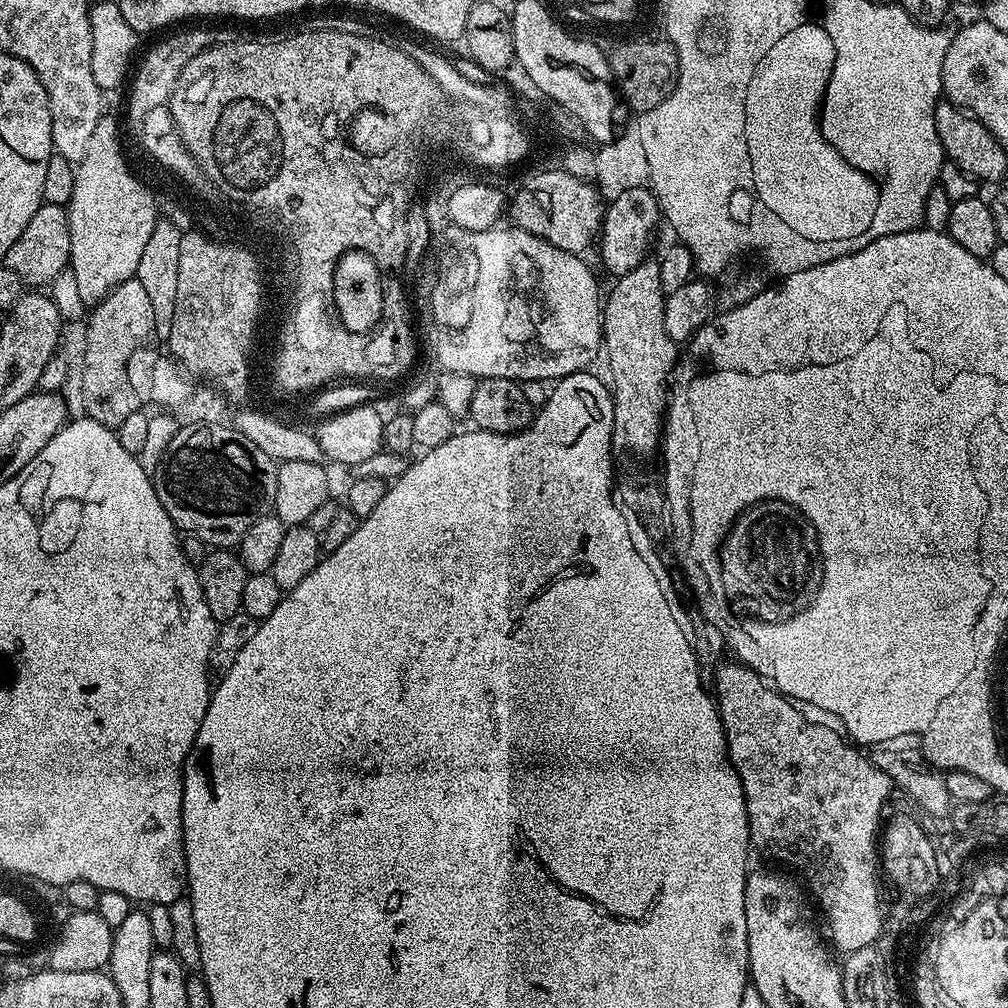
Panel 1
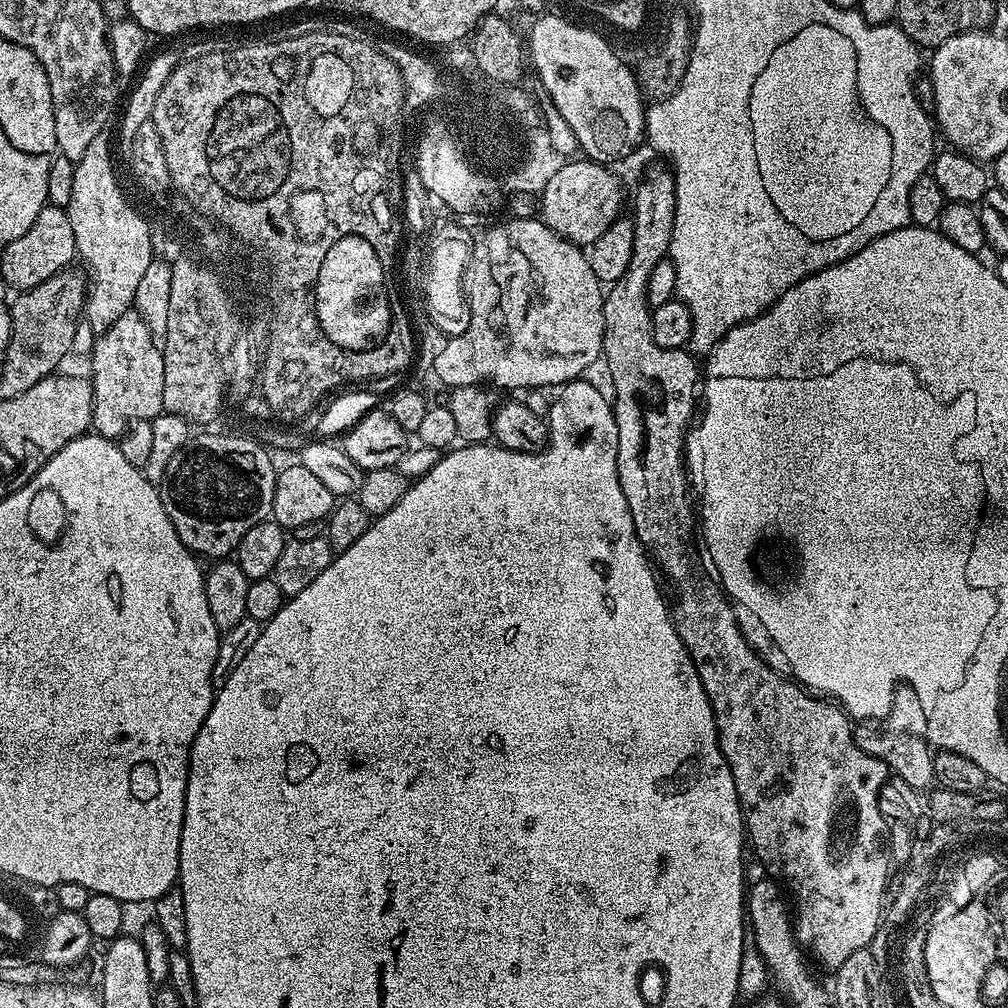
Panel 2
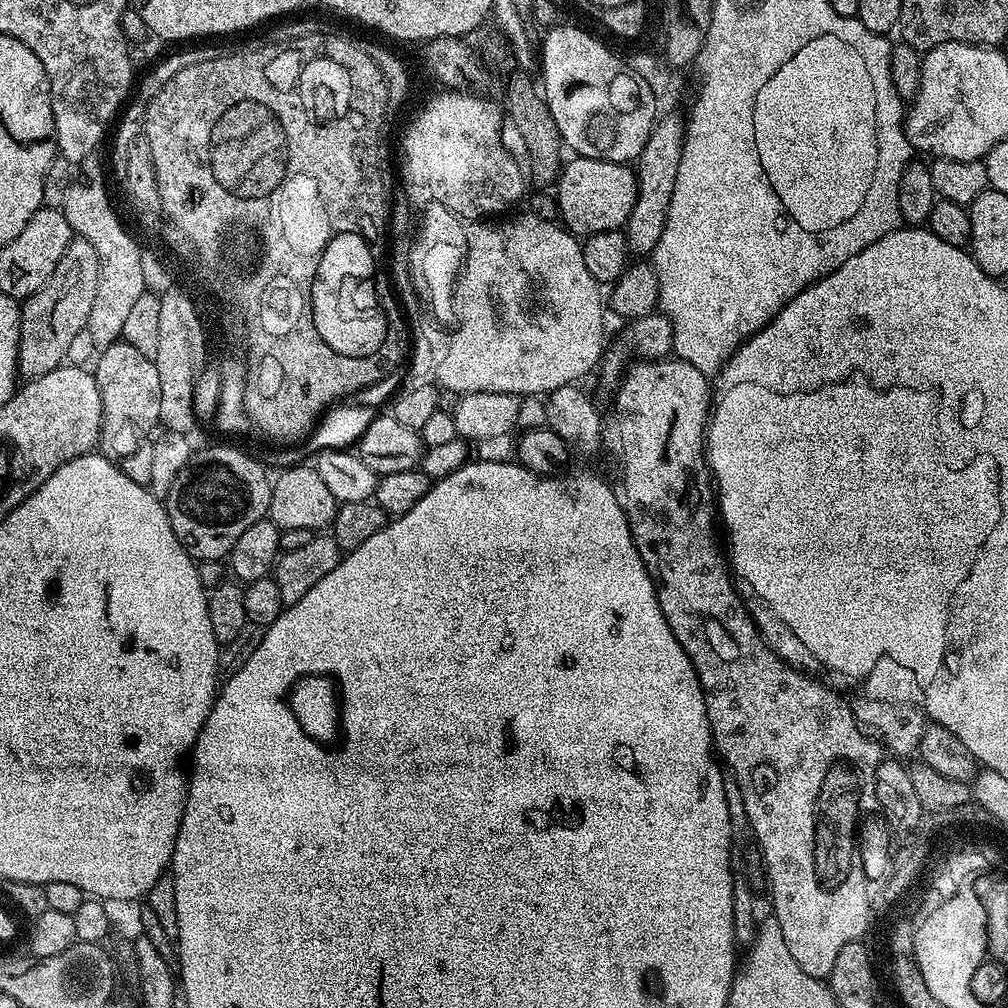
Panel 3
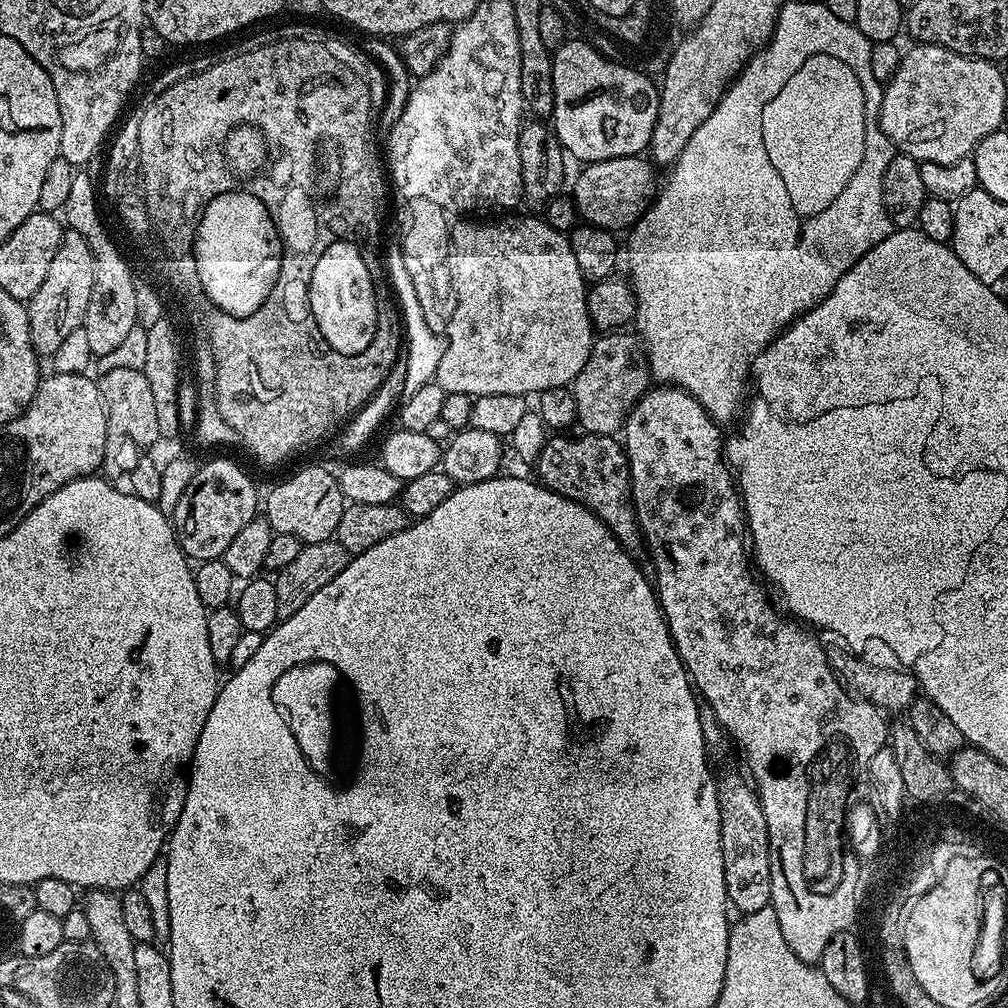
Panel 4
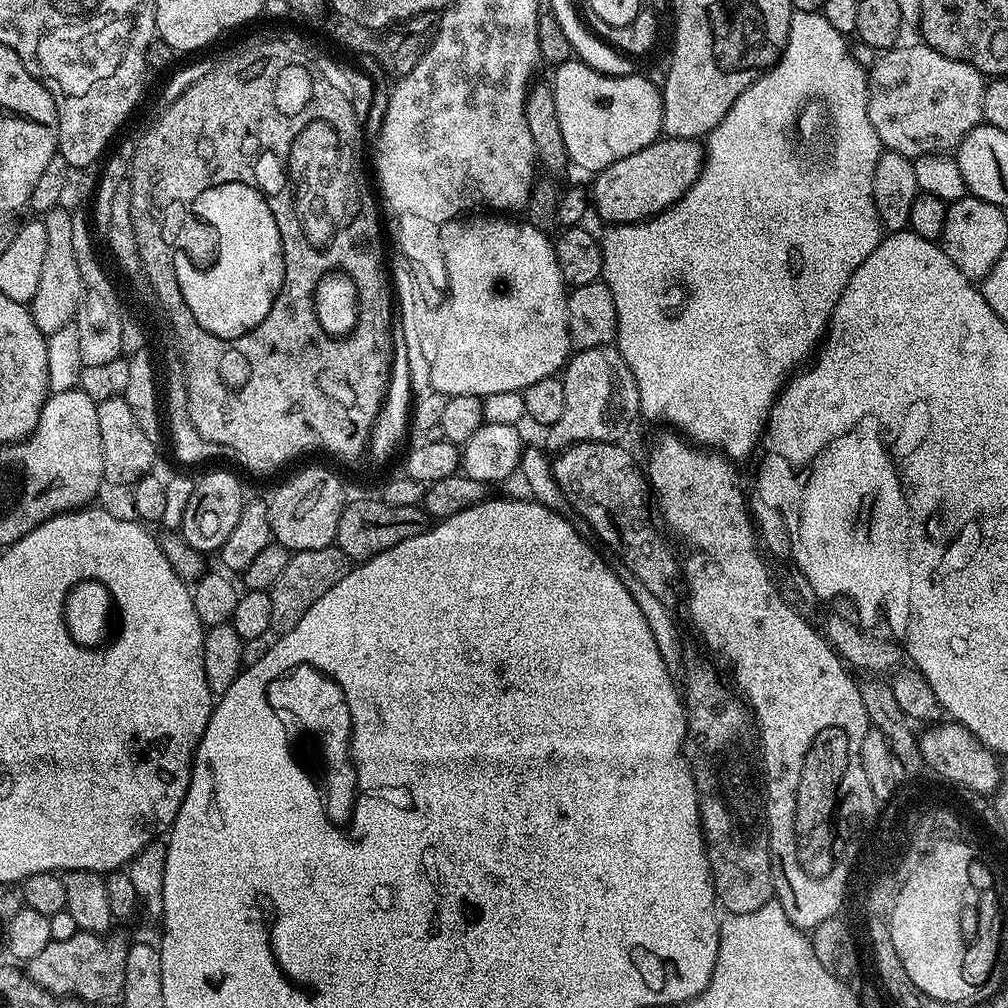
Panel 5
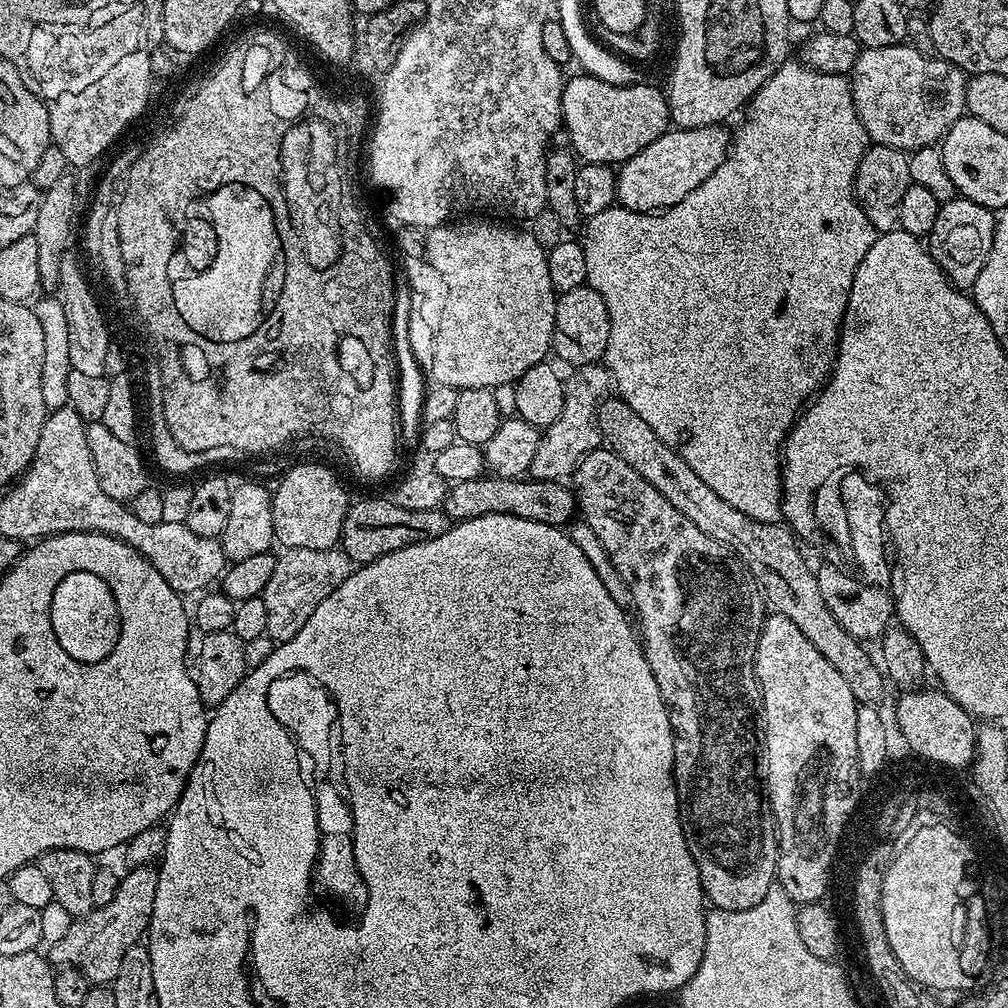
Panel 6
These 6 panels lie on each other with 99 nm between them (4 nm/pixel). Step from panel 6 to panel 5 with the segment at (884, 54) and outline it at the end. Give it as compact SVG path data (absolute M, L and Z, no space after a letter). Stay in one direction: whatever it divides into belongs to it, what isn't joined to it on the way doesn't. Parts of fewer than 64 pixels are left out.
M918 42L914 46L889 48L877 55L875 64L868 72L868 113L870 126L878 134L881 145L889 152L915 158L931 152L947 153L980 125L984 119L984 86L986 77L974 66L946 58L938 50Z

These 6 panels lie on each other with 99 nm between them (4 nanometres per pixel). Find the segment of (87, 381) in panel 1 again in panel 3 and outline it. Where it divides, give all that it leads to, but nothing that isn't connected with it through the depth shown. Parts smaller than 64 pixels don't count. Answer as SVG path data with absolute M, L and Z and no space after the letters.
M117 342L103 349L95 364L94 375L102 398L98 452L110 461L119 462L126 454L134 454L134 450L153 435L152 427L160 424L162 385L158 382L158 366L155 360L146 358L127 342Z

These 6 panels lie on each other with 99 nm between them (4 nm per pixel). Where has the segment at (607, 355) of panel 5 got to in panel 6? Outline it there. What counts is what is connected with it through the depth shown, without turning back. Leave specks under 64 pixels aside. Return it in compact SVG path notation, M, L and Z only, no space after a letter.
M603 363L572 368L569 373L564 380L562 414L558 414L558 418L554 418L554 422L550 422L550 426L539 433L534 458L527 471L533 480L563 481L575 473L586 454L601 447L602 437L600 424L596 421L596 410L601 400L609 395L614 381Z

